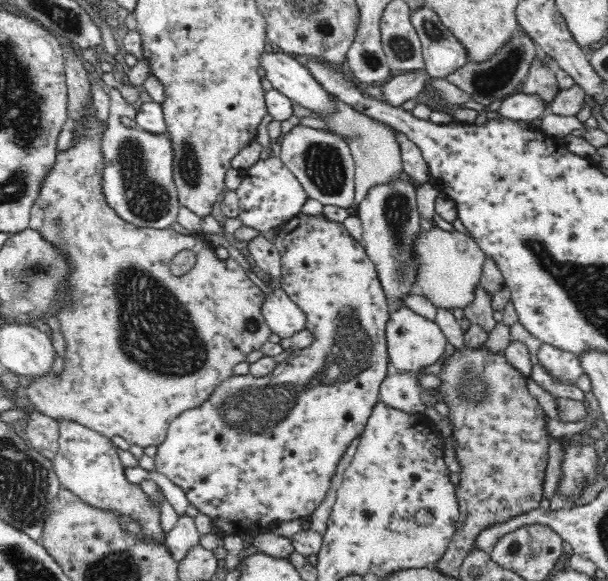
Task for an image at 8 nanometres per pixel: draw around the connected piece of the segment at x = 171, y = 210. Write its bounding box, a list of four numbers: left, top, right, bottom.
[103,88,180,229]

